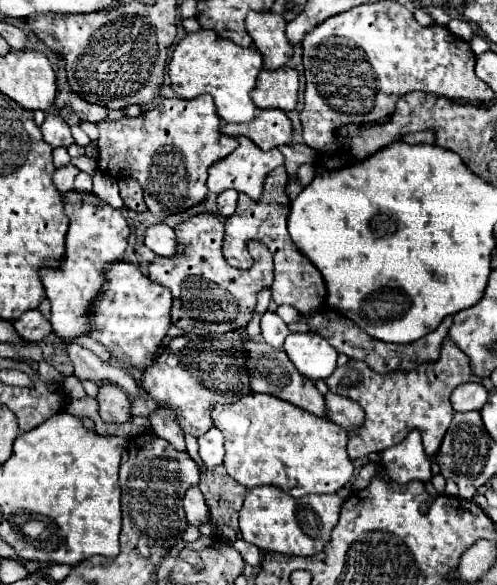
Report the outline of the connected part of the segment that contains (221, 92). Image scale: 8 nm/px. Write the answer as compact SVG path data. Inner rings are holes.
M200 29L196 33L188 33L176 45L168 65L168 75L176 97L194 99L202 93L210 93L214 97L216 111L224 121L248 123L258 113L258 107L252 101L252 89L262 69L264 59L256 49L240 47L230 39L218 37L210 29Z

